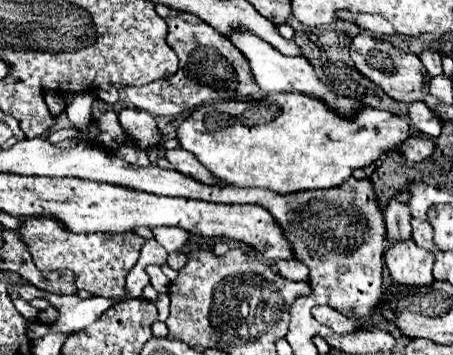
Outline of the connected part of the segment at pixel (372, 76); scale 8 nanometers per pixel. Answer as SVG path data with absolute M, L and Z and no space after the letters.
M364 31L364 33L360 33L360 35L356 35L352 39L350 57L356 63L356 69L364 77L374 81L378 87L382 87L382 91L386 95L390 95L392 99L396 99L400 103L406 103L406 105L410 105L414 101L424 101L426 99L432 77L428 75L428 71L424 69L422 61L416 55L406 53L406 51L394 47L392 43L388 43L388 41L380 39L380 37L374 37L372 33Z

